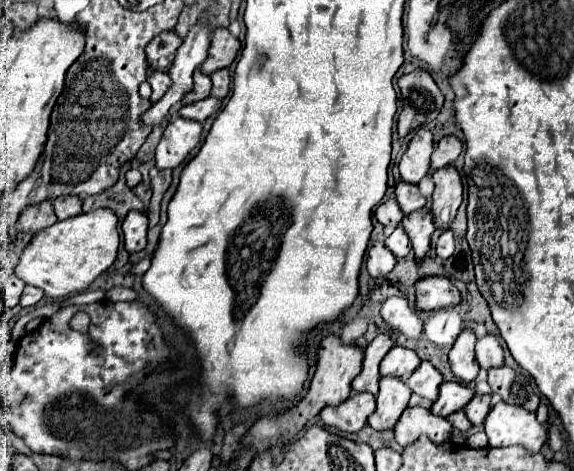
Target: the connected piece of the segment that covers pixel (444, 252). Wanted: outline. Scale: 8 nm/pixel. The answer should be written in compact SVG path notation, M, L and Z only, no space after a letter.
M446 230L442 236L440 236L440 240L438 240L438 244L436 244L436 254L444 260L444 258L450 258L452 254L454 254L454 232L452 230Z

